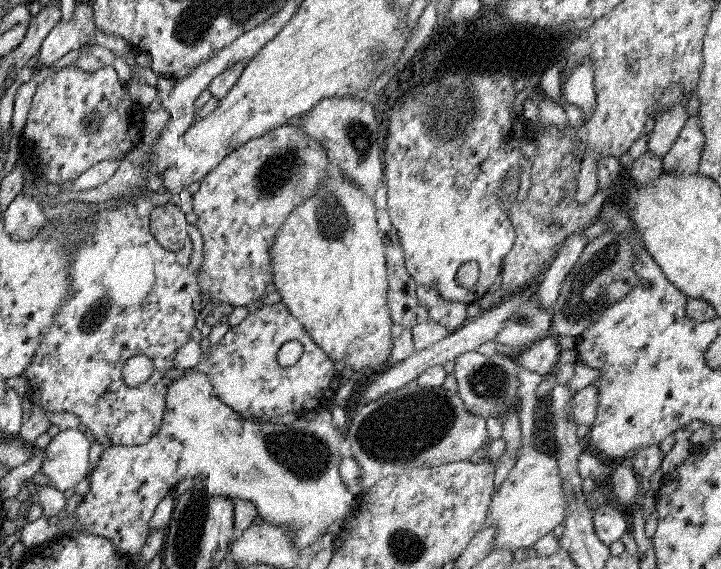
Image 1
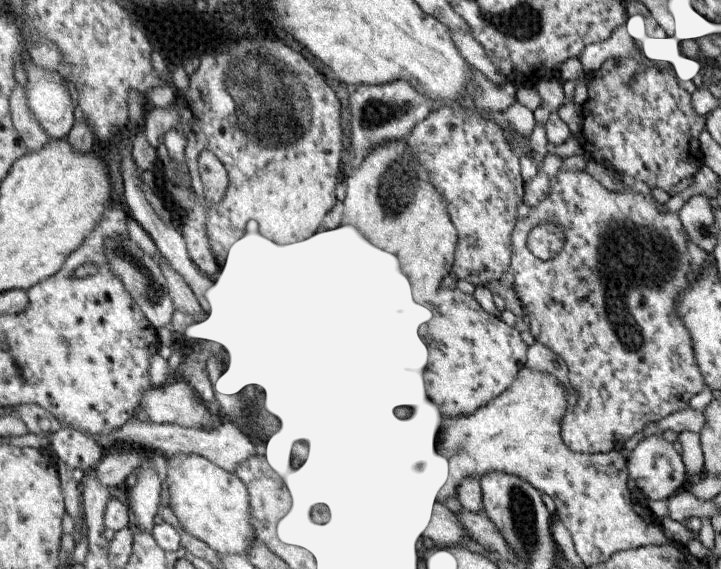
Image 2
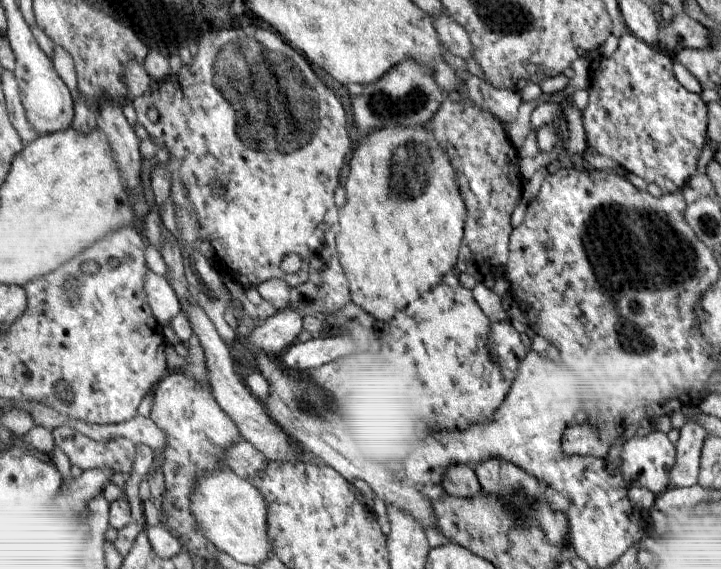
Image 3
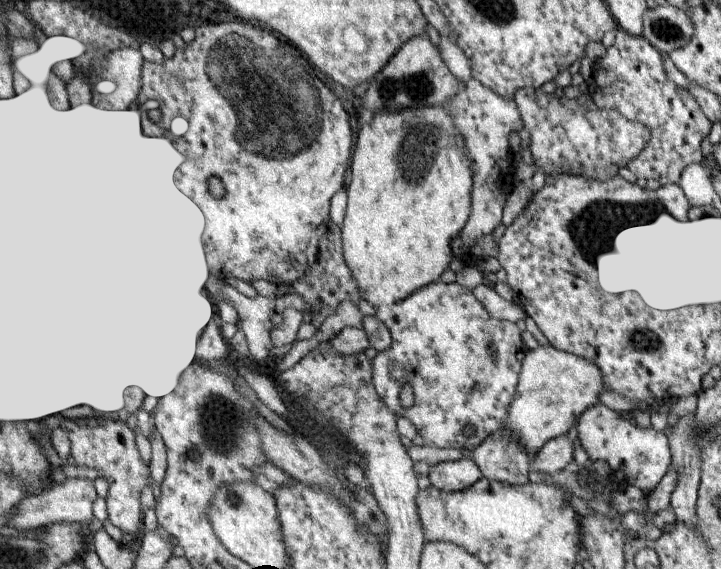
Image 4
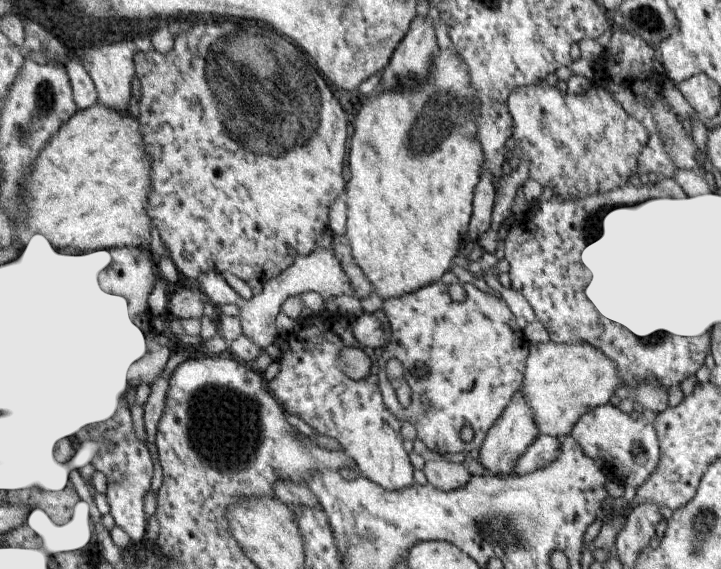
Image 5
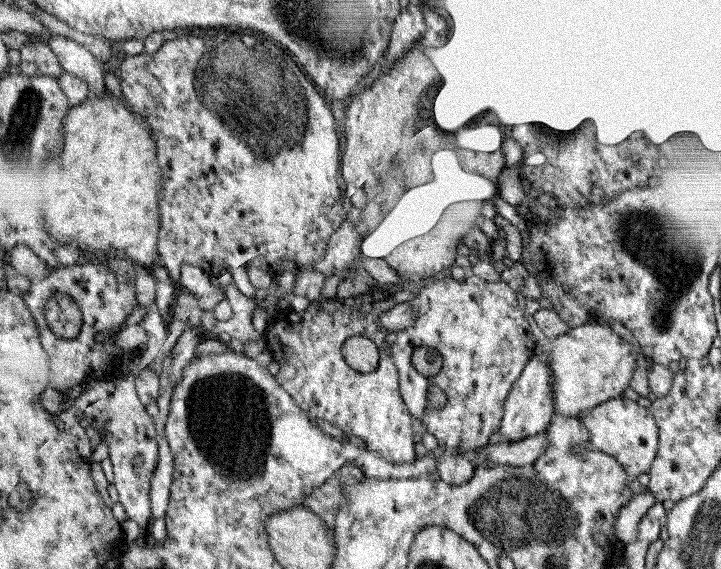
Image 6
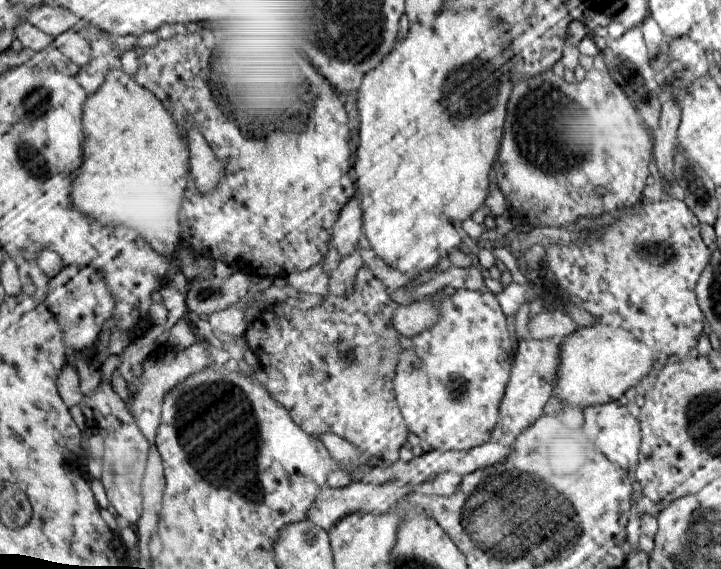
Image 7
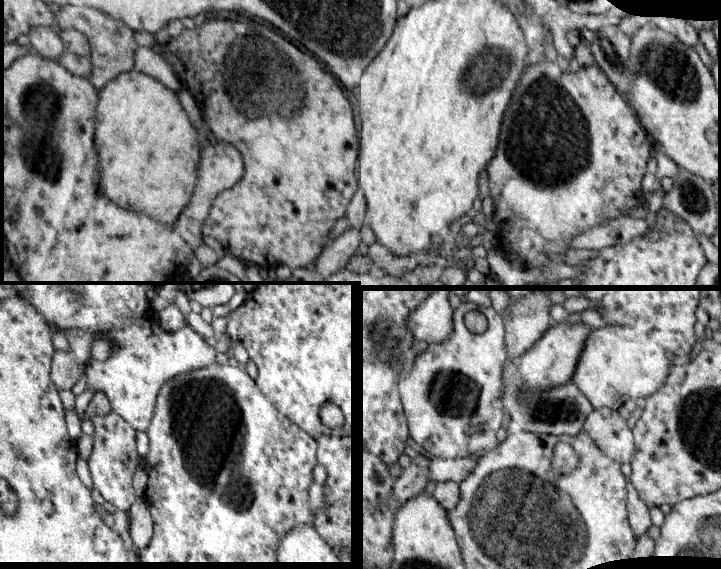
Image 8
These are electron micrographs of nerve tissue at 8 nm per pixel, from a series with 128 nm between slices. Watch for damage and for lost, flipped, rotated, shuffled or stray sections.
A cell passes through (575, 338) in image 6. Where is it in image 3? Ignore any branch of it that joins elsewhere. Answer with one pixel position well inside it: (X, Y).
(528, 430)

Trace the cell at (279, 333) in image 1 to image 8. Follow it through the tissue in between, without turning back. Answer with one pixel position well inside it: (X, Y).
(454, 397)

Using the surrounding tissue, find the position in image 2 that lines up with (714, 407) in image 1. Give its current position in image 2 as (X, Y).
(7, 397)

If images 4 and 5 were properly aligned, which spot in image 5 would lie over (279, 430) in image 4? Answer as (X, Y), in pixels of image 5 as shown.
(279, 430)

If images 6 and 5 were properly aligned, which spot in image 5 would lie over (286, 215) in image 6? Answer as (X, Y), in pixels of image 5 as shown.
(295, 208)

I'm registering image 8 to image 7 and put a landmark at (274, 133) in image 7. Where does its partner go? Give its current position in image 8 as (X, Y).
(277, 129)

